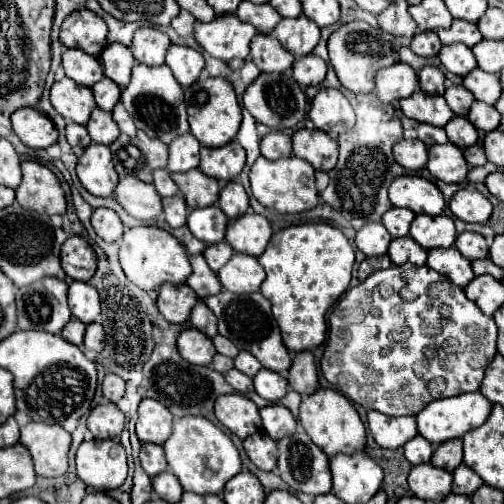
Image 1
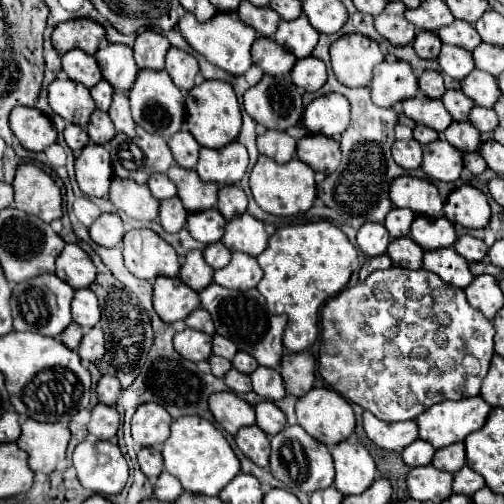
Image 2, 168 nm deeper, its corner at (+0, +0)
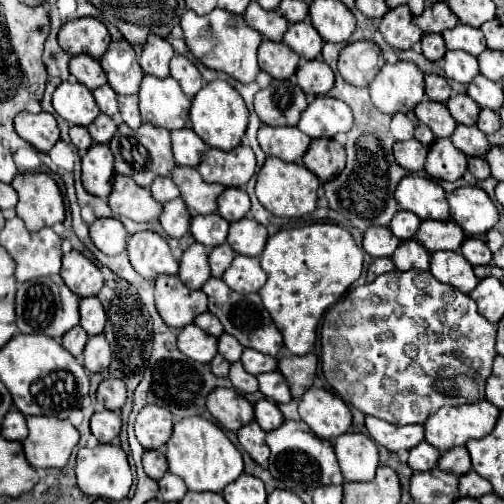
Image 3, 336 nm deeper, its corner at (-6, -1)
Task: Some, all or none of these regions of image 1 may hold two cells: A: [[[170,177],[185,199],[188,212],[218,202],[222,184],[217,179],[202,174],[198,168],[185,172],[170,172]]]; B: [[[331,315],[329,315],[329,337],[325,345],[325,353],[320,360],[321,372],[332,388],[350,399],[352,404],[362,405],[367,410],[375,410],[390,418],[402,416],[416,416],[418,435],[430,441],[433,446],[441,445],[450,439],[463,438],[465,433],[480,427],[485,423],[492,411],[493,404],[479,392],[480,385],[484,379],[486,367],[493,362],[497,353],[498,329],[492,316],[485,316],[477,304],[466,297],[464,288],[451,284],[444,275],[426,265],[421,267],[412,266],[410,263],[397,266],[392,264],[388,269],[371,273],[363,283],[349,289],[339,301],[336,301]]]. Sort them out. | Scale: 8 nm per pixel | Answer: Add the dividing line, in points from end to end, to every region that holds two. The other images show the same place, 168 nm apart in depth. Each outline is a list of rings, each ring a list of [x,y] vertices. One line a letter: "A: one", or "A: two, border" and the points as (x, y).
A: one
B: two, border (478, 390), (435, 398), (416, 416)

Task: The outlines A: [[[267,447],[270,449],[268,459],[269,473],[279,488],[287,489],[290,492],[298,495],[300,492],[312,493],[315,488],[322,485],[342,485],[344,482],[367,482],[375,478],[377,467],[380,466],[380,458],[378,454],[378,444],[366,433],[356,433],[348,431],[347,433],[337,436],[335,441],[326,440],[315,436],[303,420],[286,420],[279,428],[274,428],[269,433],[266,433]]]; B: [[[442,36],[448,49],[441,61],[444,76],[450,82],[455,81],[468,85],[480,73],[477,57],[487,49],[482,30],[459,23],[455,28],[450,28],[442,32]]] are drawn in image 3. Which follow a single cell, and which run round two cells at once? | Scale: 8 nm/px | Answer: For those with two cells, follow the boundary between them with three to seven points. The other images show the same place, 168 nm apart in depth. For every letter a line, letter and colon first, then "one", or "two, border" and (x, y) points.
A: two, border (333, 442), (335, 457), (344, 481)
B: two, border (448, 51), (463, 49), (476, 57)

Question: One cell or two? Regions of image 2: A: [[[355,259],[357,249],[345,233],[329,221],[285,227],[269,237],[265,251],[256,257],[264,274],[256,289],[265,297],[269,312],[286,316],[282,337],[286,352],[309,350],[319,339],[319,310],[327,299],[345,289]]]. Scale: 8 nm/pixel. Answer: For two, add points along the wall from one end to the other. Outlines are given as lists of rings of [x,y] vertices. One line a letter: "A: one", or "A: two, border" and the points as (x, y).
A: one

